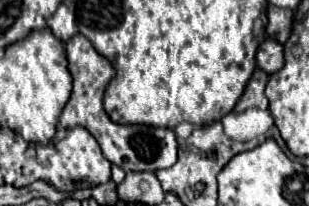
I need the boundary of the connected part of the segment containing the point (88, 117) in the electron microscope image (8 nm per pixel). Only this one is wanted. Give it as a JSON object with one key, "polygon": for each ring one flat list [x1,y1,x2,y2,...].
{"polygon":[[75,35,65,43,69,71,73,75,73,93,67,101,59,123,63,127,85,127,99,143,103,155,113,163,119,165,123,171,157,171,167,169,177,163,177,135,173,129,167,127,153,127,153,125,121,125,109,119,103,109,103,93,107,83,115,77,115,69,107,57,101,57,91,45,91,41,83,35]]}

